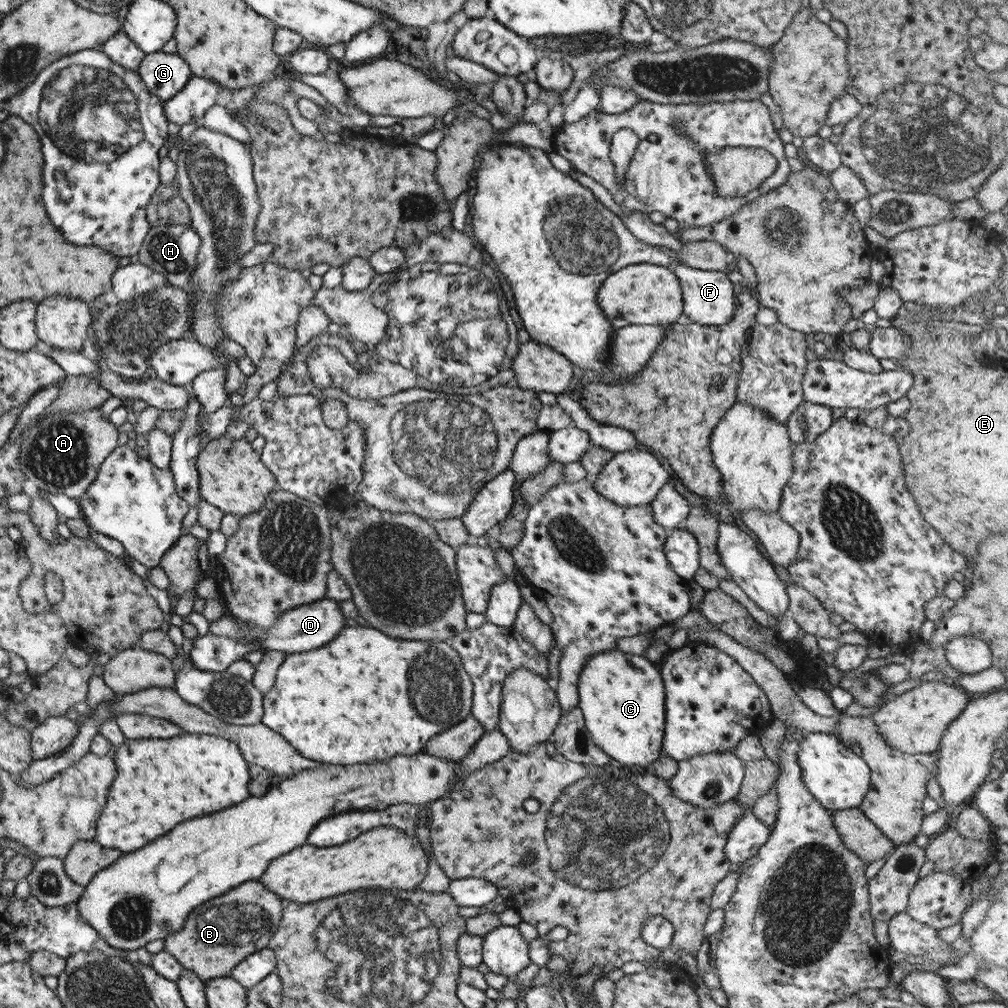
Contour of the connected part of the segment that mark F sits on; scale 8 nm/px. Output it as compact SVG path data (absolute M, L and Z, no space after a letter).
M679 262L671 265L671 271L675 273L681 298L683 299L682 314L691 323L699 323L719 327L727 324L735 314L735 298L733 298L733 284L723 271L697 270L693 267L683 266Z

